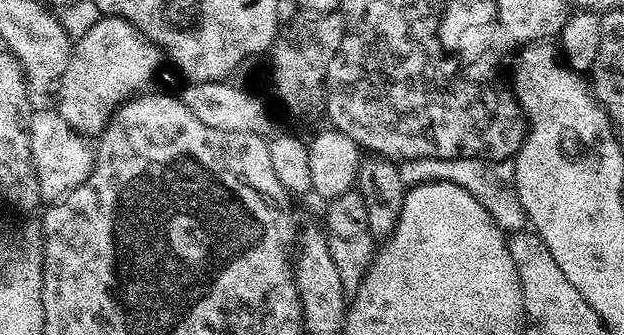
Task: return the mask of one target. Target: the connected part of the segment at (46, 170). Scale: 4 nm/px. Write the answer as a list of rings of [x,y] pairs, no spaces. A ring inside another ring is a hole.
[[[47,108],[32,111],[31,114],[31,161],[37,174],[39,194],[44,201],[54,202],[72,192],[95,166],[97,148],[83,133],[61,118],[57,110]]]

